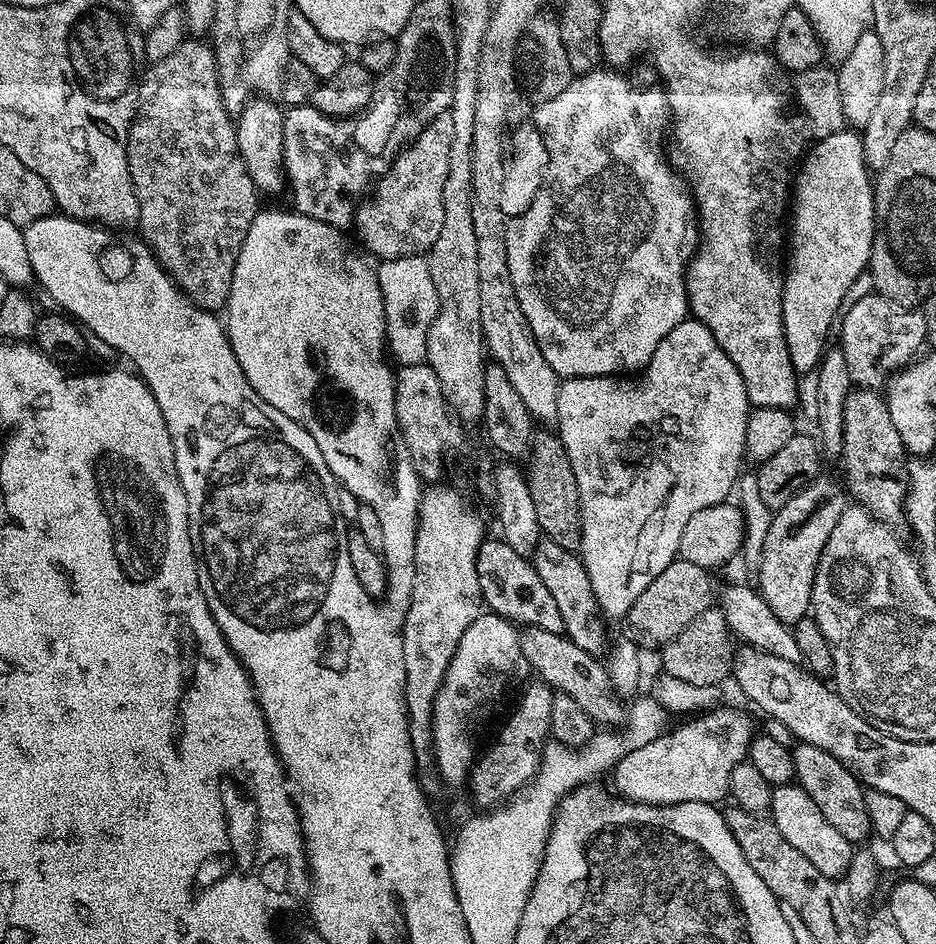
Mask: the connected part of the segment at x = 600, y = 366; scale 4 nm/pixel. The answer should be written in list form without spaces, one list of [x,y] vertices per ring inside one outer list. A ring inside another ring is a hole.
[[[601,66],[593,70],[593,72],[586,72],[577,75],[574,80],[565,83],[560,93],[557,96],[552,96],[549,100],[544,100],[541,104],[537,103],[534,108],[534,119],[540,135],[543,136],[544,145],[548,151],[548,162],[546,171],[542,176],[542,183],[535,189],[536,197],[533,200],[527,201],[526,207],[523,210],[517,211],[515,215],[508,221],[508,229],[506,230],[506,262],[510,266],[510,282],[514,282],[514,294],[518,294],[518,306],[522,306],[522,314],[526,318],[526,322],[530,326],[530,330],[534,334],[534,338],[538,342],[538,346],[542,350],[542,354],[546,358],[546,362],[550,362],[550,366],[556,371],[556,375],[561,378],[570,376],[602,376],[602,375],[615,375],[615,374],[632,374],[637,370],[642,370],[650,362],[650,358],[654,358],[654,348],[656,347],[657,340],[666,338],[666,334],[670,334],[670,330],[674,330],[674,326],[678,326],[683,320],[689,319],[689,303],[688,303],[688,290],[687,278],[689,261],[692,259],[697,245],[700,243],[700,230],[698,227],[698,217],[696,214],[696,205],[692,199],[692,193],[688,187],[688,181],[684,179],[683,175],[668,160],[664,157],[664,152],[660,149],[660,131],[665,131],[666,125],[670,120],[670,113],[668,111],[668,94],[656,88],[631,88],[622,77],[619,76],[619,71],[609,70],[607,67]],[[644,284],[652,284],[652,296],[656,300],[661,300],[662,303],[656,308],[656,312],[660,316],[656,316],[651,320],[648,315],[651,314],[652,300],[643,292]]]

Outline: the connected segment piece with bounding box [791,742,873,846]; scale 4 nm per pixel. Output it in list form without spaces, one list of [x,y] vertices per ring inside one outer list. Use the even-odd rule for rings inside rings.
[[[797,743],[791,749],[793,766],[795,770],[795,783],[800,785],[810,798],[814,798],[818,810],[822,810],[822,818],[842,834],[854,846],[859,845],[859,840],[873,835],[870,816],[866,810],[866,798],[864,797],[865,785],[861,784],[858,777],[851,772],[842,762],[838,762],[833,754],[827,753],[819,746]]]

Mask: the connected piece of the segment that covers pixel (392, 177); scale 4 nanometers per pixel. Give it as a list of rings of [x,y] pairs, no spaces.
[[[448,109],[438,114],[422,134],[418,134],[418,138],[414,138],[407,148],[403,148],[388,173],[375,181],[374,191],[371,193],[372,200],[365,199],[357,207],[354,217],[355,235],[359,243],[373,256],[380,260],[397,260],[403,256],[431,253],[434,241],[438,239],[438,233],[442,230],[442,190],[446,187],[446,169],[450,167],[452,142],[454,118],[451,109]]]

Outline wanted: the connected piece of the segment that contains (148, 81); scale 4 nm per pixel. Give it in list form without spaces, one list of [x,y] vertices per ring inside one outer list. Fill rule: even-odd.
[[[185,38],[178,46],[178,50],[173,50],[166,58],[147,65],[140,82],[140,107],[136,110],[136,117],[132,119],[128,135],[128,165],[130,166],[130,178],[134,182],[134,194],[138,194],[138,206],[140,207],[138,228],[141,228],[139,231],[142,233],[143,239],[147,240],[148,245],[152,247],[157,262],[165,268],[174,283],[200,308],[220,310],[228,303],[230,282],[234,278],[234,262],[238,262],[238,250],[242,250],[242,242],[246,242],[246,234],[258,211],[258,205],[256,205],[258,193],[238,148],[233,113],[228,112],[222,102],[216,53],[212,51],[211,43],[204,41],[203,44],[200,40],[203,39]]]

